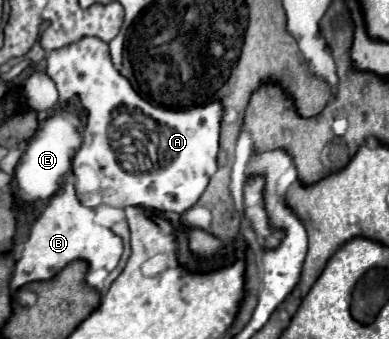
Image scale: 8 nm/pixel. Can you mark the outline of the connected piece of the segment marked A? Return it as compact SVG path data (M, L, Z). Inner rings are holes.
M86 36L48 52L46 74L58 88L58 102L78 100L84 110L82 144L72 158L76 196L84 206L142 206L182 214L198 202L218 168L220 102L188 110L152 106L114 68L108 44L96 36ZM148 118L156 122L154 134L148 134Z

